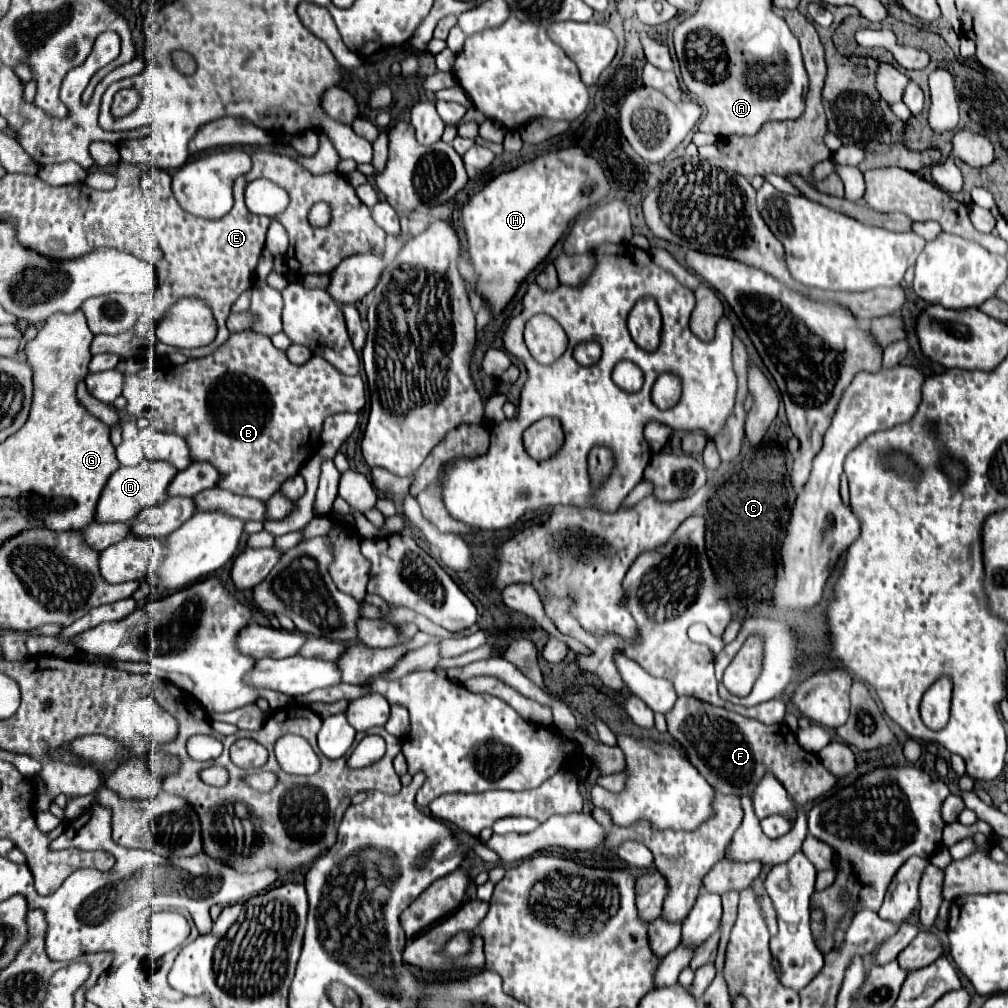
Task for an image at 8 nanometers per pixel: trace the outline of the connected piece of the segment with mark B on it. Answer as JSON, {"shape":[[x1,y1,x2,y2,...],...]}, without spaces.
{"shape":[[241,331,241,333,233,333,229,337,227,343,223,343,221,349,217,349,213,355,209,357,201,357,201,359,189,359,185,365,167,365,163,369,141,369,135,375,125,377,125,385,123,385,123,397,127,399,127,413,131,417,145,417,149,421,147,427,153,427,157,431,173,431,177,435,181,435,189,447,193,447,193,461,209,461,213,463,219,471,221,471,221,479,217,481,217,487,221,489,229,489,237,495,253,495,255,499,269,499,285,479,293,477,299,473,299,469,303,467,303,463,309,461,309,457,321,447,321,431,323,431,323,423,327,417,337,415,337,413,359,413,365,407,367,399,365,393,365,383,359,375,343,375,341,371,337,371,327,359,323,359,321,355,313,355,309,359,309,363,305,365,293,365,287,355,283,351,279,351,277,347,273,347,271,339,265,335,253,335,253,331]]}

